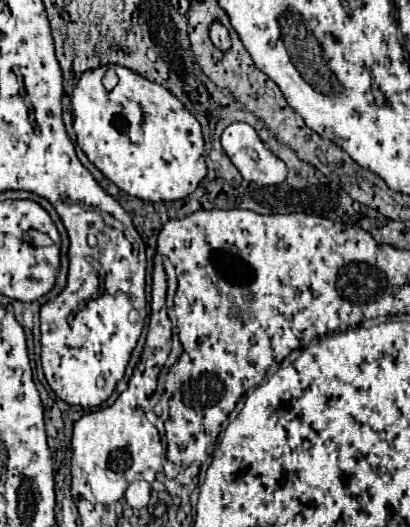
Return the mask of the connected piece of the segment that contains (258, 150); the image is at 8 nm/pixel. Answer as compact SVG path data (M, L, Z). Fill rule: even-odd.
M234 122L222 132L220 140L226 156L240 170L244 180L262 186L286 180L286 164L264 146L252 126Z

